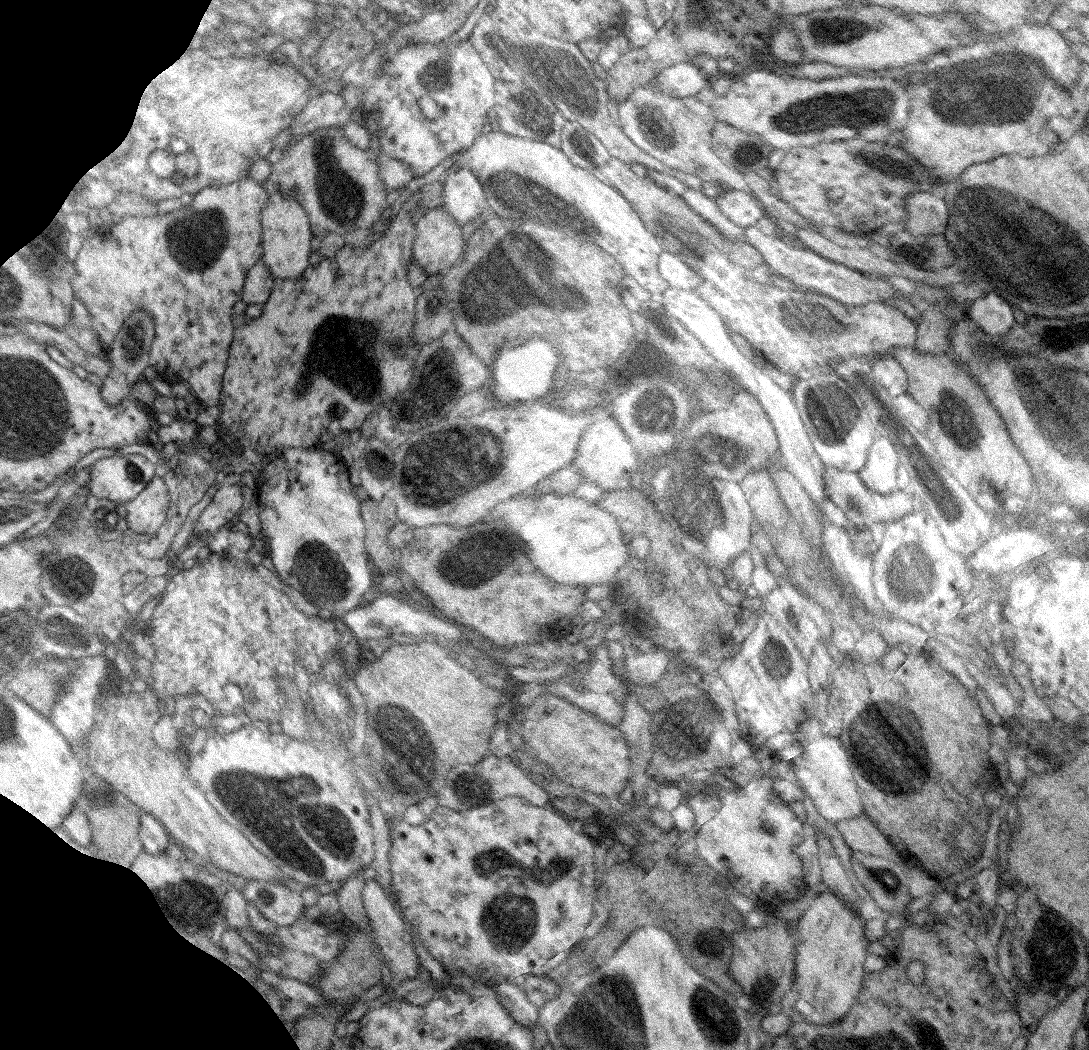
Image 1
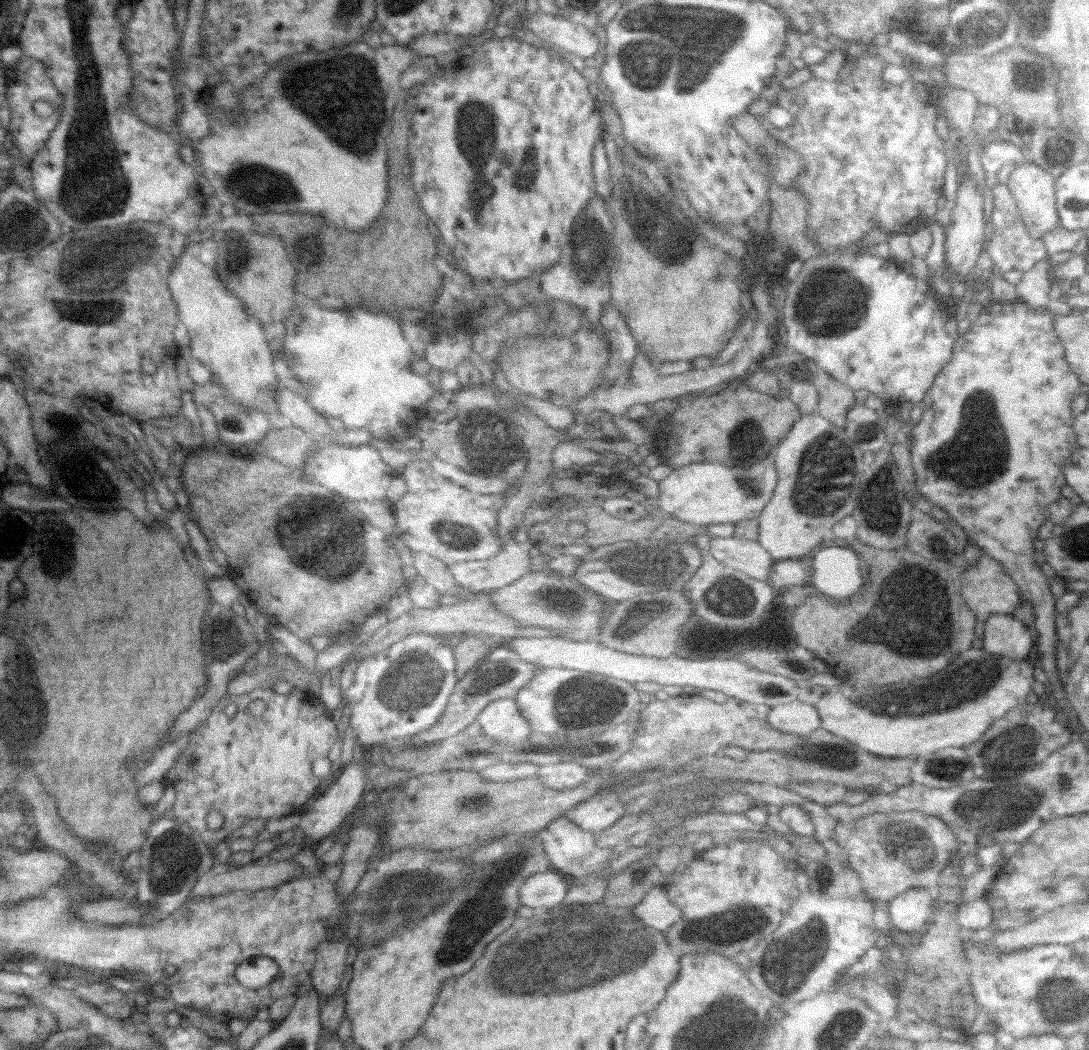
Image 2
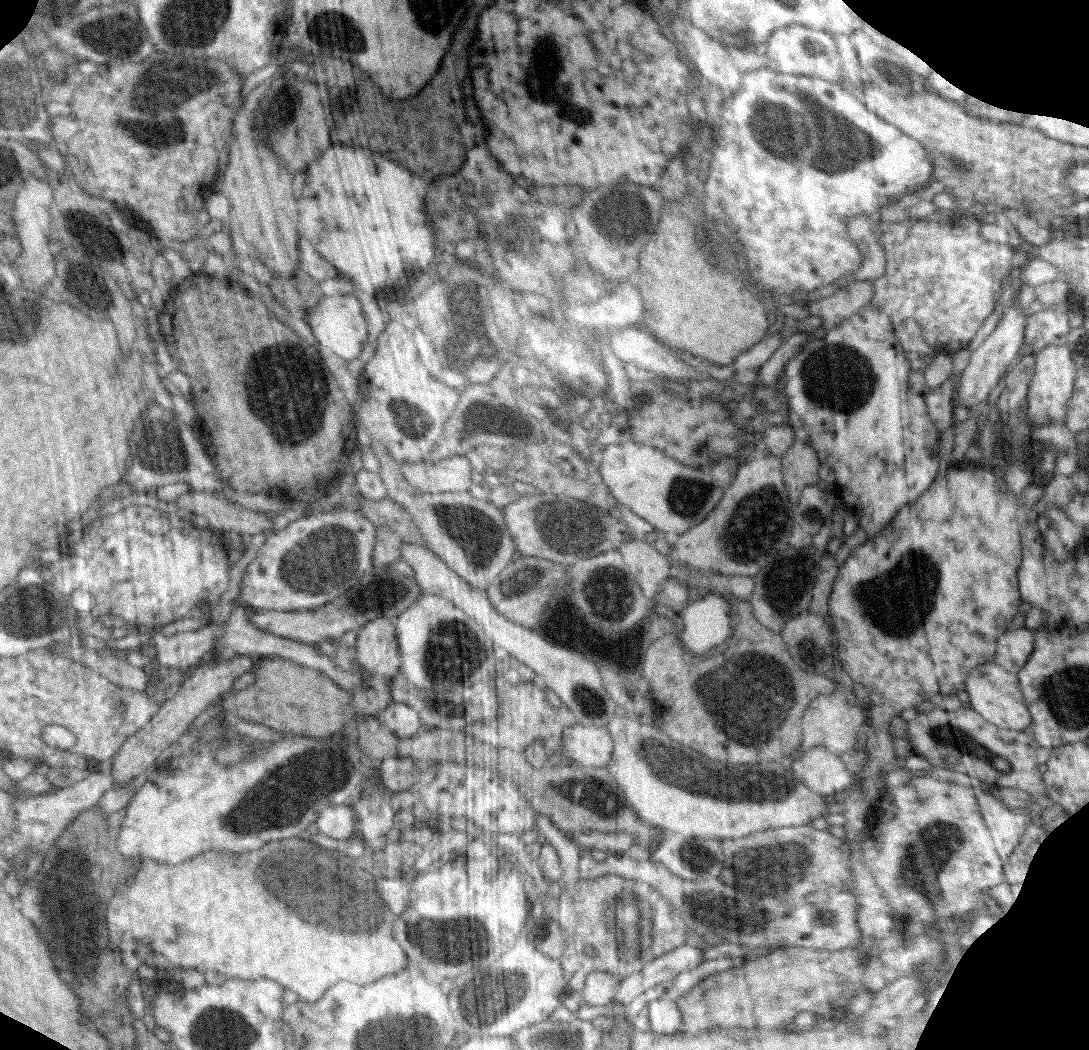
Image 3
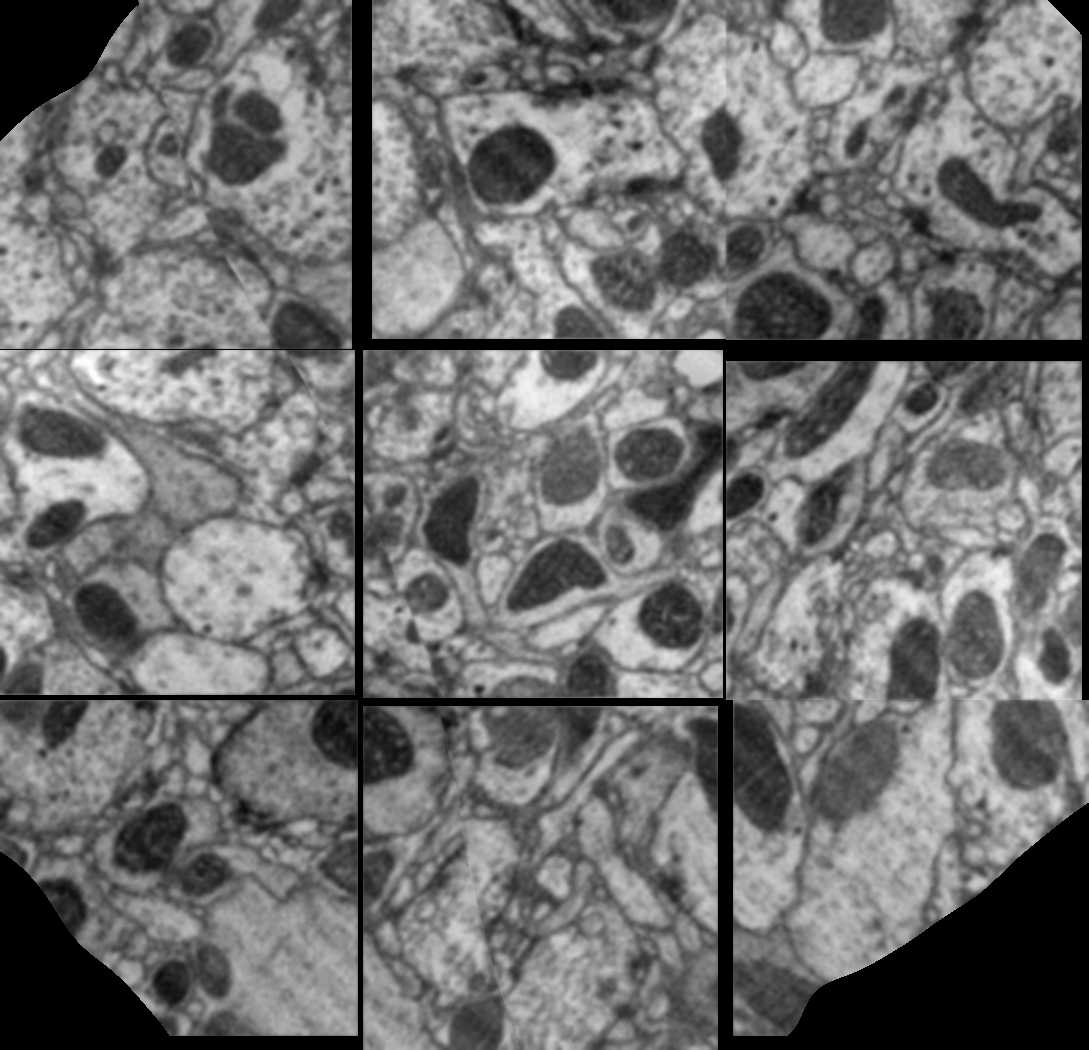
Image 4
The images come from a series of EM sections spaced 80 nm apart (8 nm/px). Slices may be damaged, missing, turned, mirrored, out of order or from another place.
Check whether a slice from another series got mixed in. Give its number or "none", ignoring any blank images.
none

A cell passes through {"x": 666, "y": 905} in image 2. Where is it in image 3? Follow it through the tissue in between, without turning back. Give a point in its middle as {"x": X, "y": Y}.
{"x": 397, "y": 894}

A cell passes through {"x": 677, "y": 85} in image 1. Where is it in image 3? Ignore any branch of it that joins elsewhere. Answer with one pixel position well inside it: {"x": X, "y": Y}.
{"x": 598, "y": 989}

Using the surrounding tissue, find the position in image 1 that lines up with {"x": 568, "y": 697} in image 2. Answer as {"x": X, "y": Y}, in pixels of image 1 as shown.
{"x": 836, "y": 432}

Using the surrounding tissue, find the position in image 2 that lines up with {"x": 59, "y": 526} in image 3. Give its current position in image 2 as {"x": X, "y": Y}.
{"x": 169, "y": 758}

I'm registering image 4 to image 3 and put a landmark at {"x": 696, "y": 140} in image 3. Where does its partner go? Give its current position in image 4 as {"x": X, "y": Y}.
{"x": 237, "y": 236}

